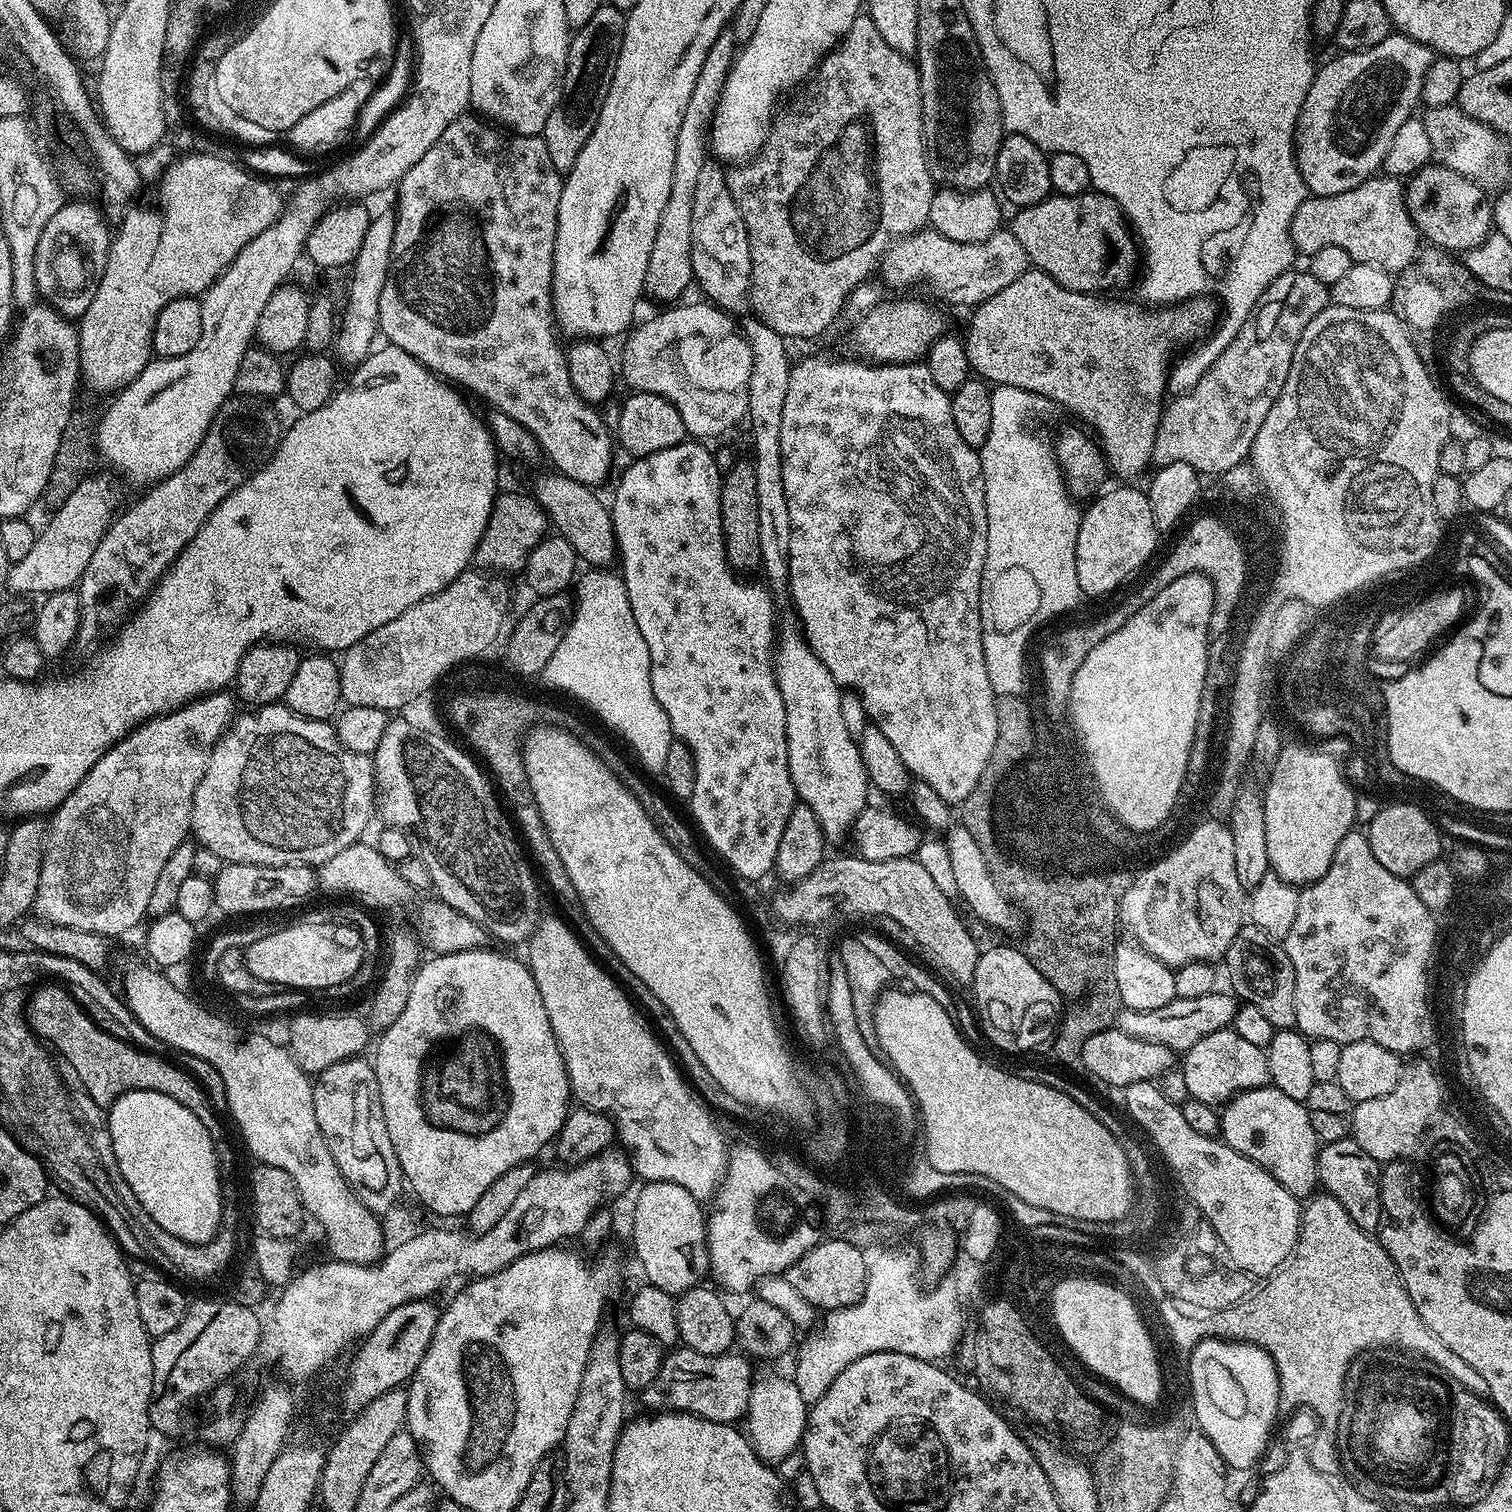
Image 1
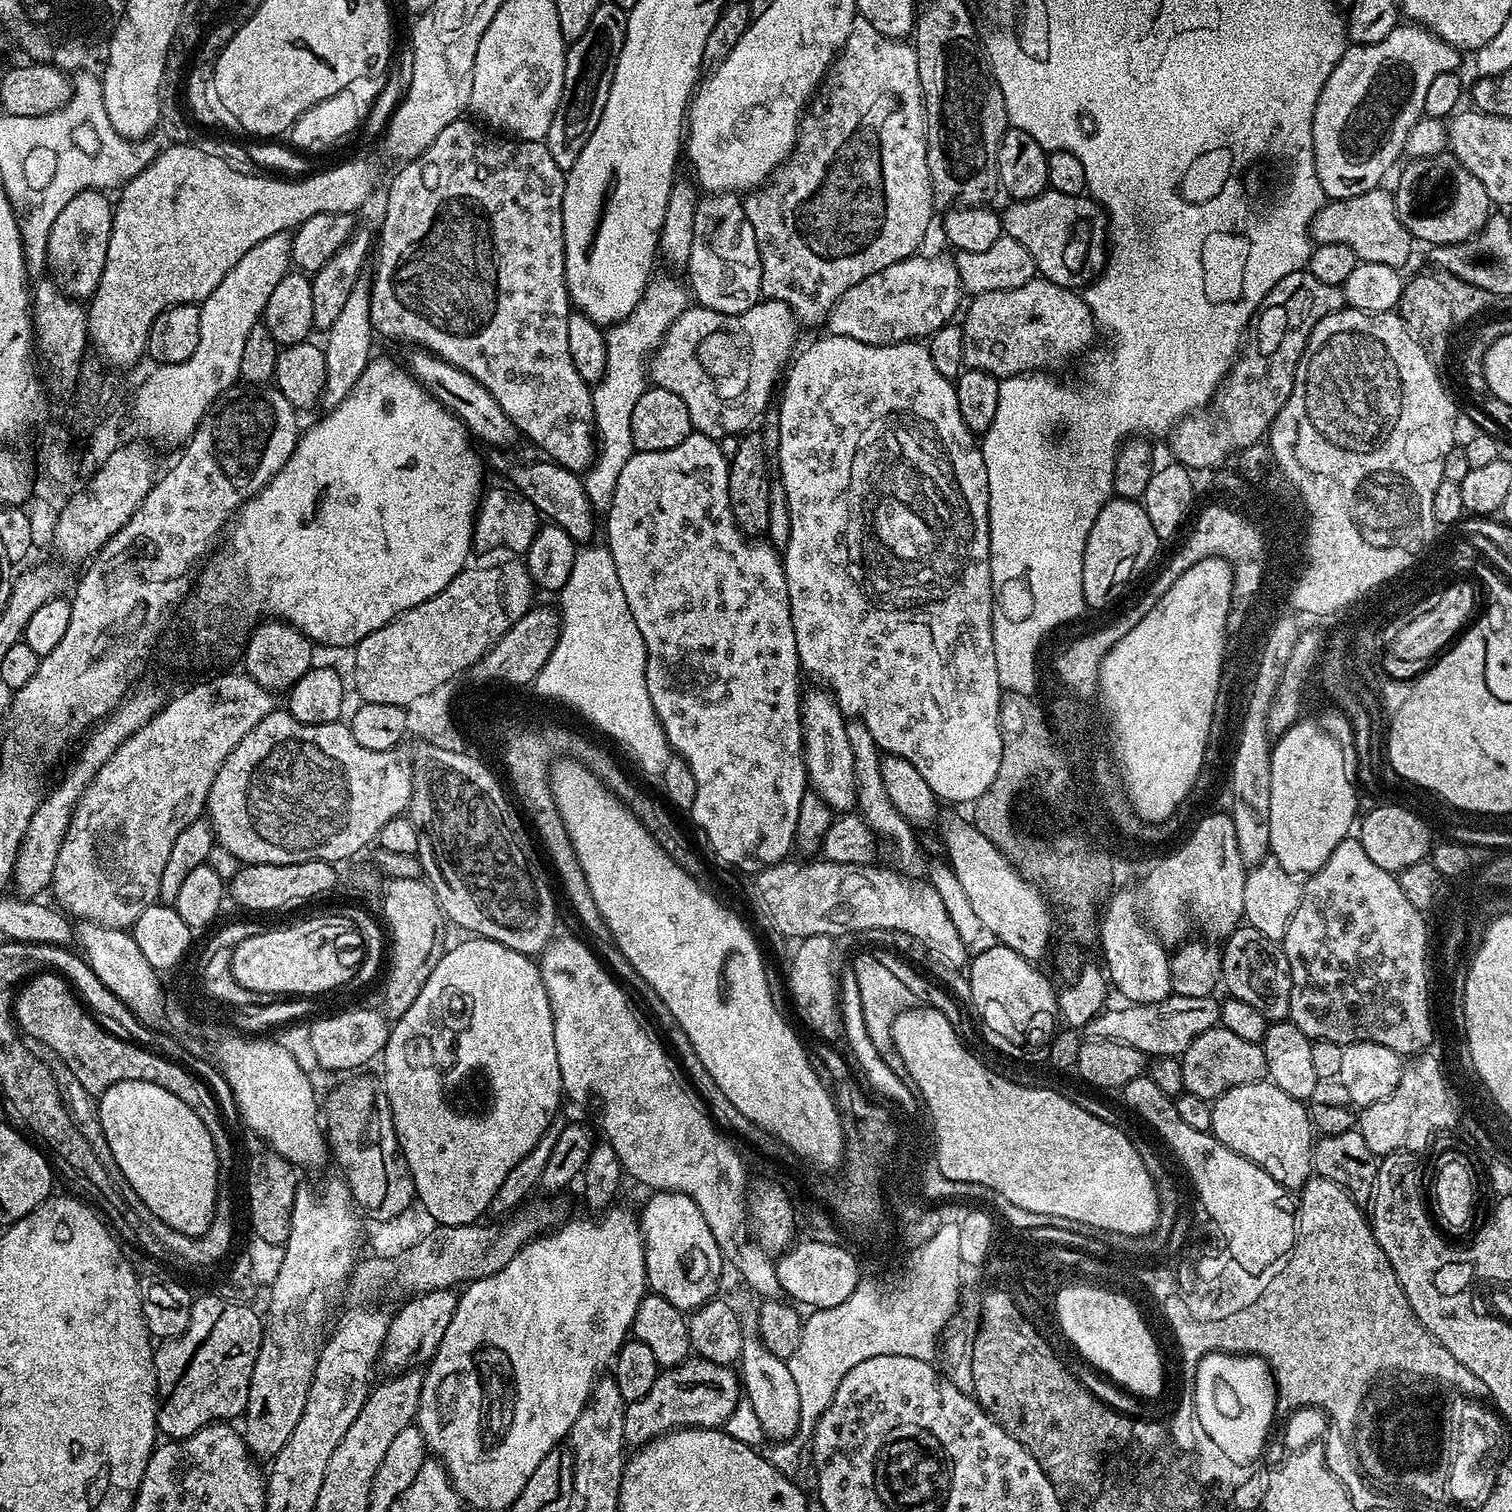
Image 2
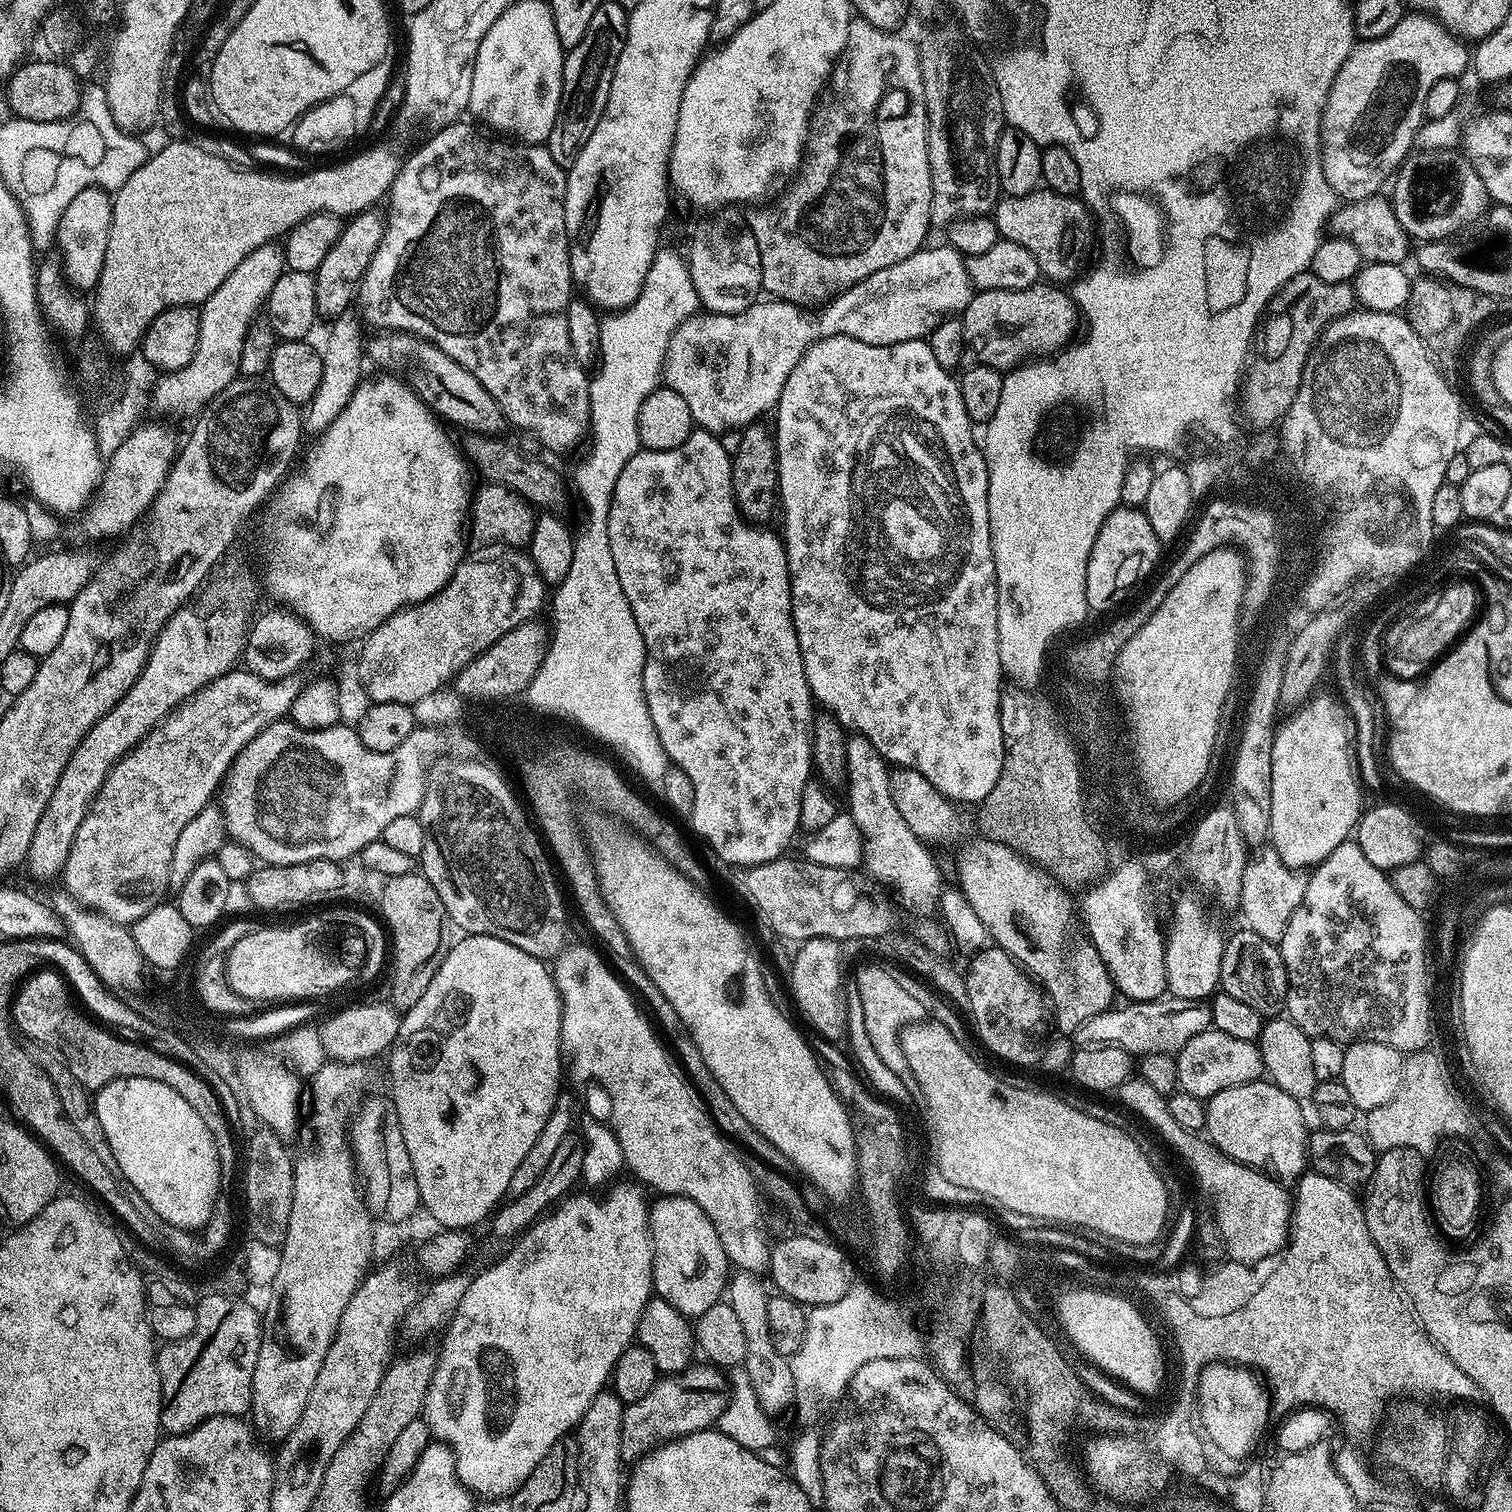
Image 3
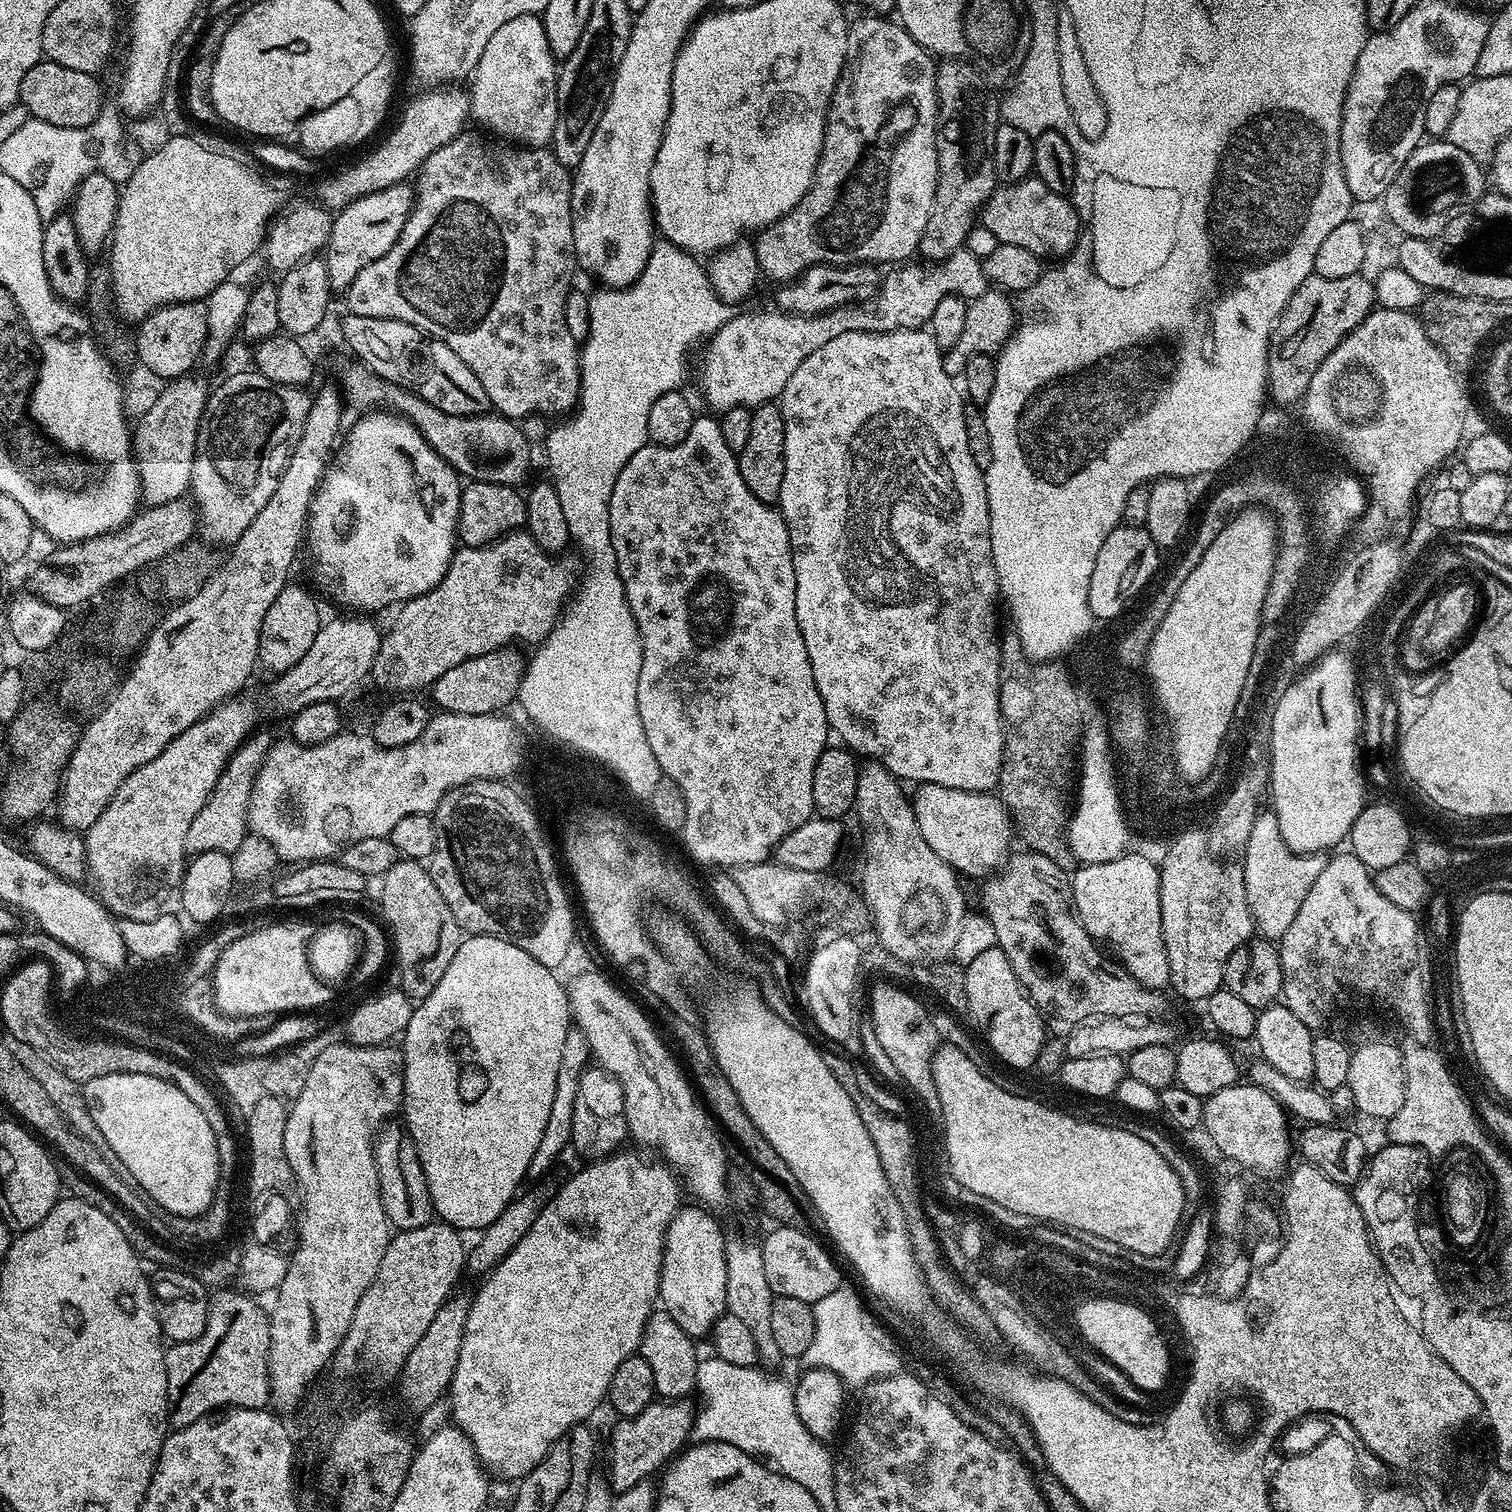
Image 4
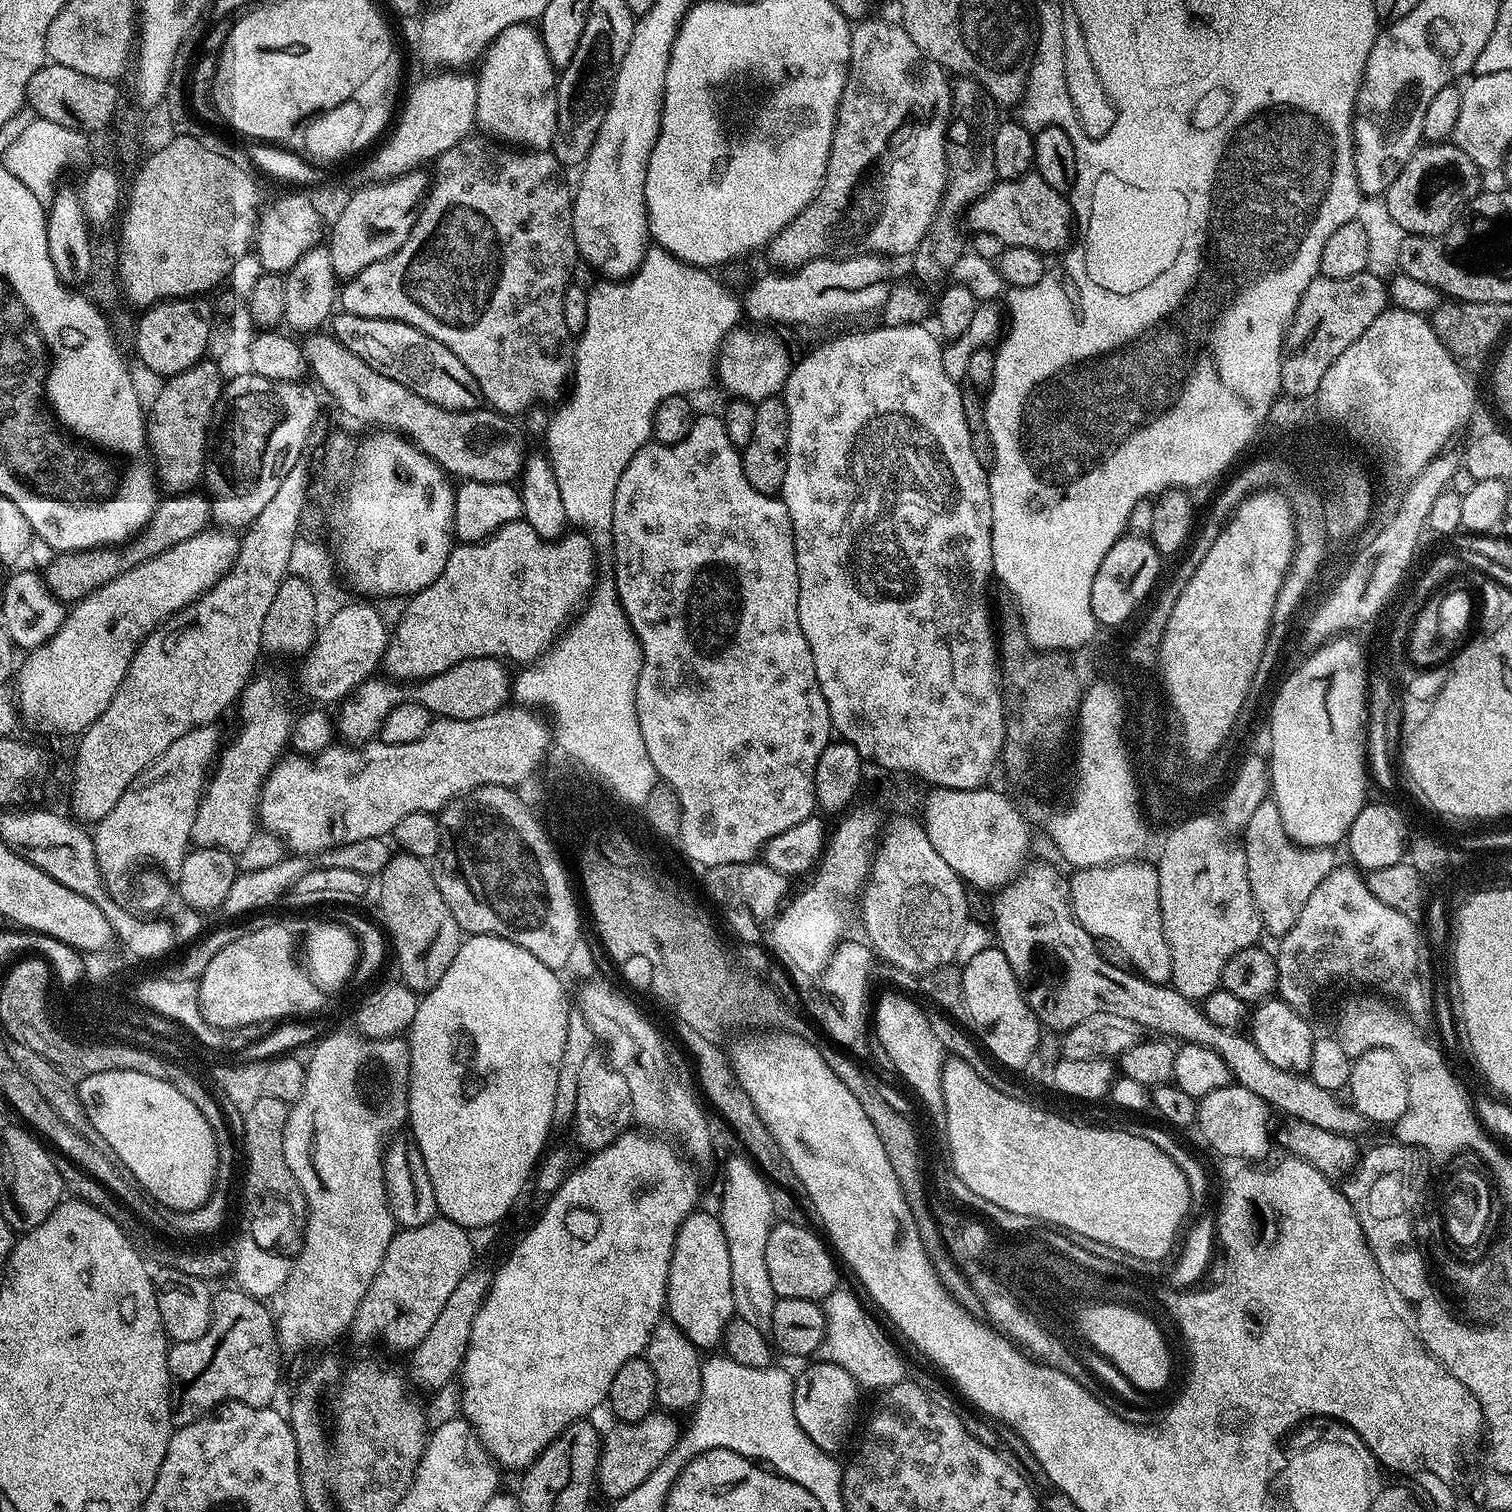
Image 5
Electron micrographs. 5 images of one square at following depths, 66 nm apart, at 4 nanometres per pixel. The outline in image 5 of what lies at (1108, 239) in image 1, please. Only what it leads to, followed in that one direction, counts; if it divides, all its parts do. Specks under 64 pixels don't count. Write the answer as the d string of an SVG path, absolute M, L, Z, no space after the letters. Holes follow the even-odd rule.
M1035 170L1016 180L1000 180L993 184L989 192L982 194L982 198L968 205L967 216L969 233L994 234L1002 238L1004 245L1009 248L1026 246L1041 254L1059 253L1067 249L1074 232L1070 223L1073 215L1069 197L1046 186Z

